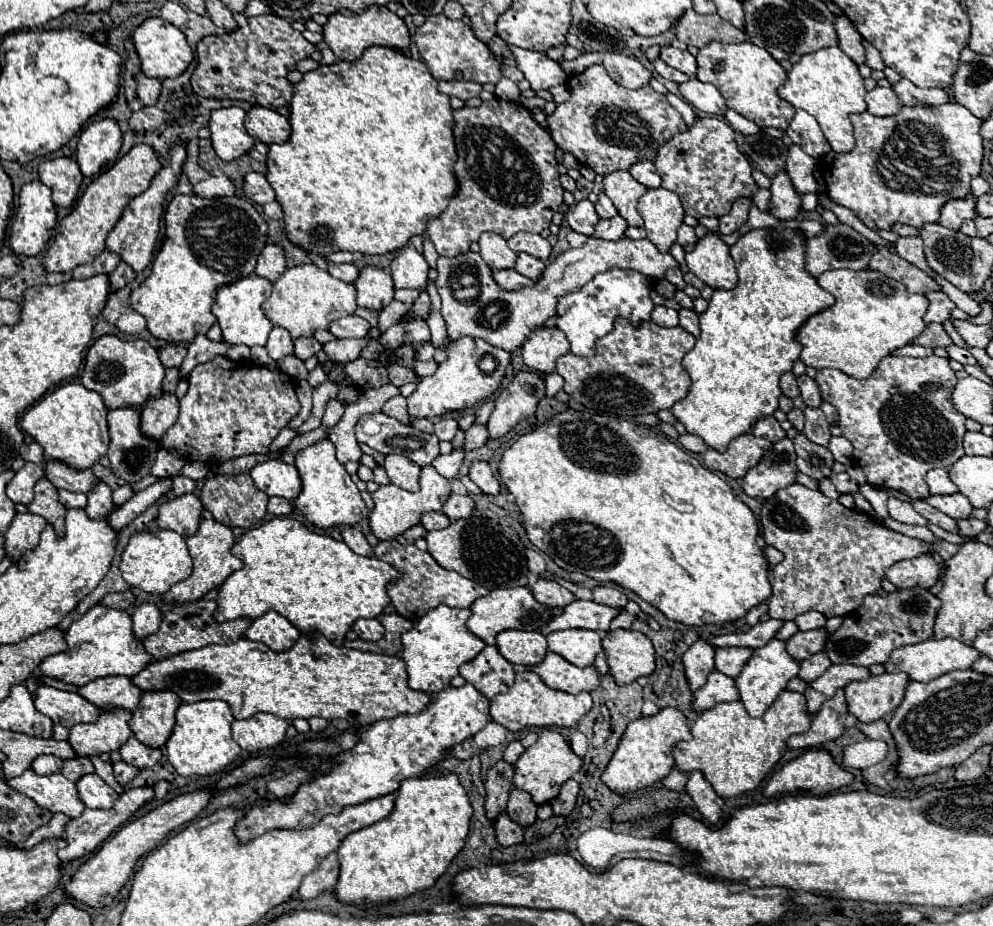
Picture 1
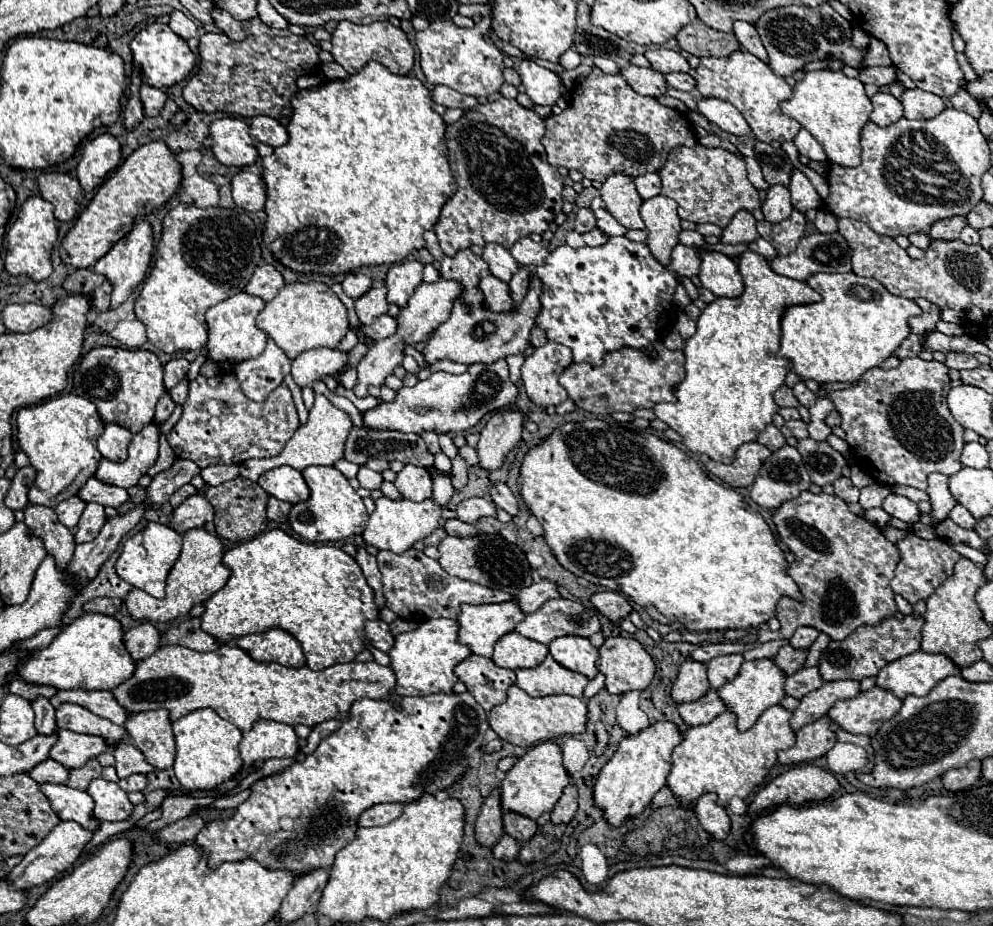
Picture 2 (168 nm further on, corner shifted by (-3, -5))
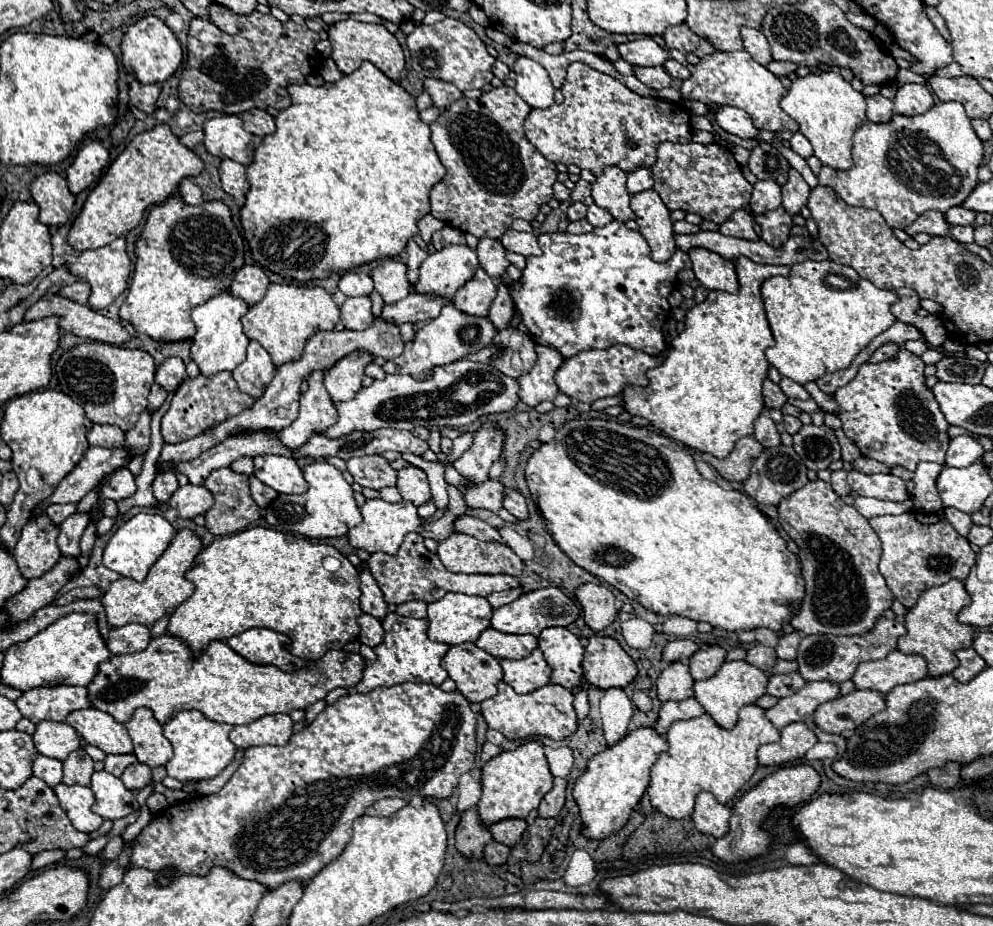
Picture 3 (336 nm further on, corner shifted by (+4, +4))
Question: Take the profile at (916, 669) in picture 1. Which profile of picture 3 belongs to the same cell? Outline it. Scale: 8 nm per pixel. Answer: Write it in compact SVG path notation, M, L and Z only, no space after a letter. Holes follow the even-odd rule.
M892 650L886 658L864 662L856 668L852 682L858 690L876 690L888 694L896 684L918 682L926 676L926 660Z

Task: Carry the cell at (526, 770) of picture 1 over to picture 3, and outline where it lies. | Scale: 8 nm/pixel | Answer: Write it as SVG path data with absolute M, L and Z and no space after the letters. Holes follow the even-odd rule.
M530 740L516 750L504 750L482 766L482 798L478 802L478 816L484 826L496 824L506 818L526 818L530 810L538 808L544 794L552 788L554 776L548 770L544 748L540 742Z

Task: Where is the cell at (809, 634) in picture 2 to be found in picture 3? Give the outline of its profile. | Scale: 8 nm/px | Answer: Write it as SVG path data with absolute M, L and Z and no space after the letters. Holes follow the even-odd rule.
M792 632L792 634L780 636L780 642L776 646L776 656L780 660L794 660L800 640L802 640L802 634L800 632Z

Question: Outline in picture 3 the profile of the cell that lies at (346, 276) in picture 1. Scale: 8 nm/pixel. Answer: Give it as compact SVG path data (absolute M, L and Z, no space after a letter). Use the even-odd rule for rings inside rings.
M346 272L340 278L338 288L346 294L346 296L370 296L374 290L374 282L368 274L364 272Z

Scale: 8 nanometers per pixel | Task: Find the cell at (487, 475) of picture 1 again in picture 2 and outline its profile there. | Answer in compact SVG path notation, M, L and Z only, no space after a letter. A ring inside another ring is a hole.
M493 483L493 487L489 489L489 497L497 507L505 509L509 515L517 515L517 511L519 511L517 499L513 497L511 489L505 483Z

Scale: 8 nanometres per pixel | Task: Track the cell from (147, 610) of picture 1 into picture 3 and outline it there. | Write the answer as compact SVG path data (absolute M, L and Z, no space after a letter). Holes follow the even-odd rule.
M126 624L122 628L110 630L108 650L110 654L134 654L142 652L150 642L150 628L144 624Z

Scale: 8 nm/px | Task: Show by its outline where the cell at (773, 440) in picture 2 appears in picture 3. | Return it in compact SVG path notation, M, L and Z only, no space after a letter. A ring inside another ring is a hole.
M766 412L756 418L754 426L756 426L754 438L756 438L764 448L780 446L780 434L778 434L778 430L776 430L776 424L774 424L774 420L772 420Z

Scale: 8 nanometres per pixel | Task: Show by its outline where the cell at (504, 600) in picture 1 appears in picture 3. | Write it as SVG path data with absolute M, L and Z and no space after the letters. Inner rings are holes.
M448 592L444 598L428 604L428 638L432 642L444 642L444 644L462 644L462 642L476 642L476 638L490 628L490 616L492 608L486 598L482 596L468 596L468 594L456 594Z

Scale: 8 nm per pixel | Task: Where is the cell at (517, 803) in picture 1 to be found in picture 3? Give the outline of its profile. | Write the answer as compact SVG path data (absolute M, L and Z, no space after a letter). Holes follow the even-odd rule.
M508 818L508 820L500 820L496 824L490 826L490 834L496 842L504 844L504 846L514 846L520 838L522 838L522 832L526 830L526 820L520 820L520 818Z

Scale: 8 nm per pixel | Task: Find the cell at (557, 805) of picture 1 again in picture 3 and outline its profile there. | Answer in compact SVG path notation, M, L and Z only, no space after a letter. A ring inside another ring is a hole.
M554 778L554 788L542 798L538 806L538 814L542 818L556 818L564 806L564 798L566 798L566 780Z

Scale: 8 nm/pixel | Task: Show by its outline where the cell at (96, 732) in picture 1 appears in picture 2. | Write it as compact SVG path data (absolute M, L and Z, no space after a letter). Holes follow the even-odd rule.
M59 731L59 739L53 745L49 757L65 765L67 769L75 769L107 751L115 751L115 745L109 745L103 737L81 735L73 731Z

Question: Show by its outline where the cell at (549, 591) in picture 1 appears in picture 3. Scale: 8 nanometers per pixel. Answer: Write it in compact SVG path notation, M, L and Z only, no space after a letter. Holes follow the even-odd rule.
M512 588L512 590L508 590L508 592L494 592L494 594L490 594L486 600L490 602L492 608L500 608L500 606L504 606L504 604L514 602L520 594L522 594L522 588Z

